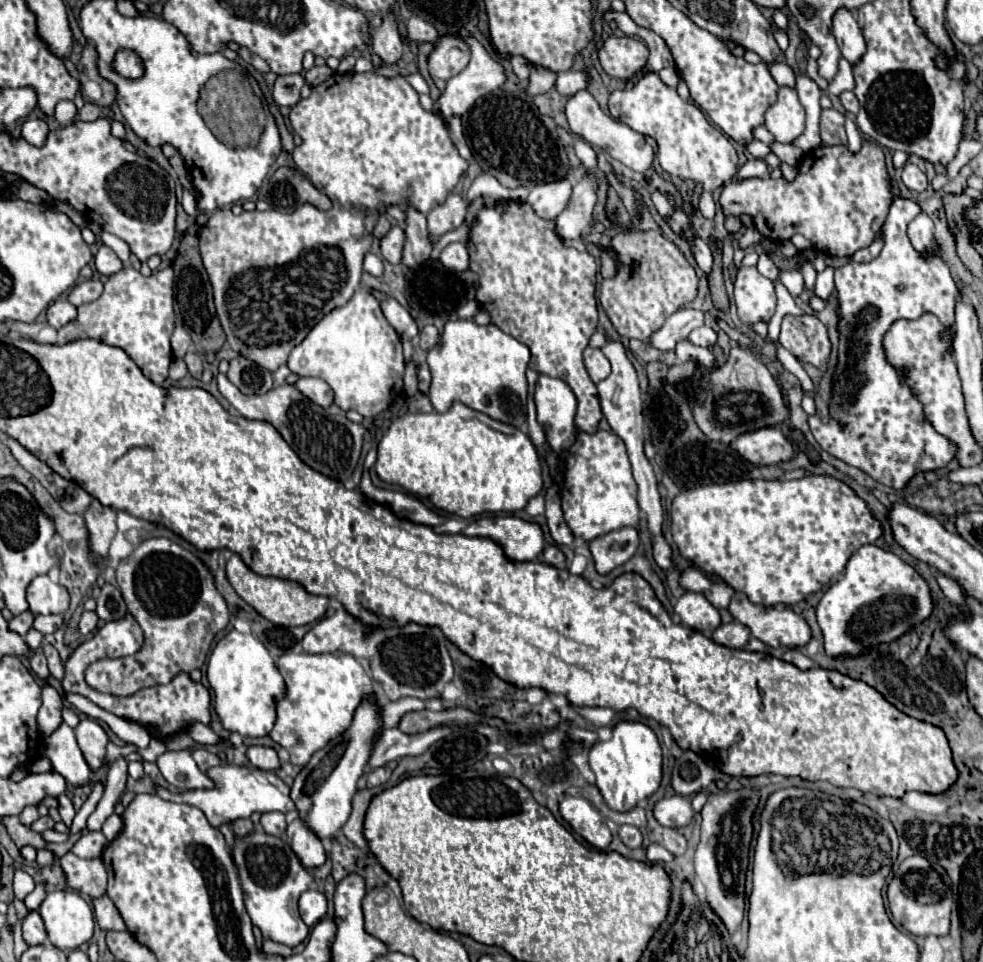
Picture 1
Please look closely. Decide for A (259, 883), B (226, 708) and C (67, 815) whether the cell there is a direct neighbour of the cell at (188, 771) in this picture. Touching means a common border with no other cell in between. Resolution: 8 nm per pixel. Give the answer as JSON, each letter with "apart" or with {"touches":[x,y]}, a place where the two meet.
{"A":"apart","B":"apart","C":"apart"}

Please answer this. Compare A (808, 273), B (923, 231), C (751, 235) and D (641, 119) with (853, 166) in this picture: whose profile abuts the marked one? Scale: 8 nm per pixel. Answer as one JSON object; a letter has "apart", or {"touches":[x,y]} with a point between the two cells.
{"A":"apart","B":"apart","C":{"touches":[759,231]},"D":{"touches":[727,183]}}

